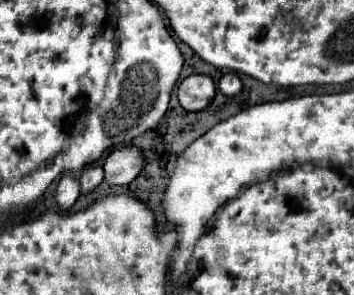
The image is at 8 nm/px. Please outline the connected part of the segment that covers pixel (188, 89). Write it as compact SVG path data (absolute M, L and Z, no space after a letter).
M193 74L193 76L185 78L177 90L179 90L181 106L189 112L205 110L215 96L213 80L209 76L203 76L203 74Z

